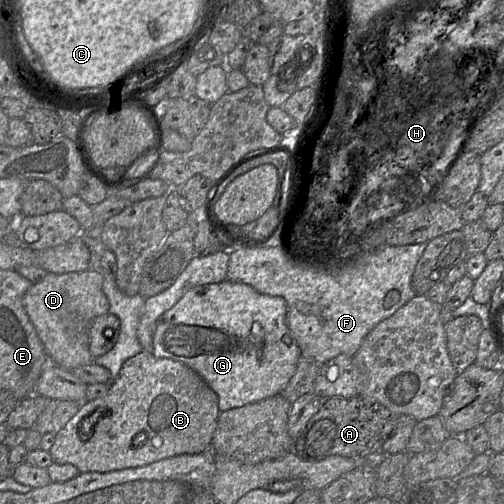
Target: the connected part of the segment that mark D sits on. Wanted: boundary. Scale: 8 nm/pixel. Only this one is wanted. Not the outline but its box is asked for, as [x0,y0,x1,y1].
[23,270,110,370]

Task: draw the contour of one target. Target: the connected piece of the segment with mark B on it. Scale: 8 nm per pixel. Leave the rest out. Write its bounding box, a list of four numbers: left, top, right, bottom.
[50,350,220,473]

